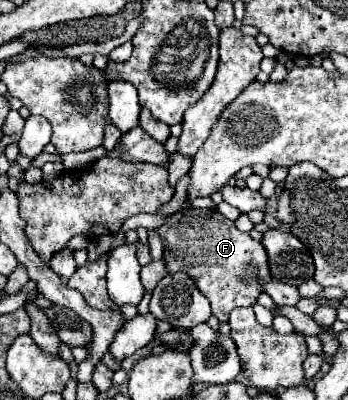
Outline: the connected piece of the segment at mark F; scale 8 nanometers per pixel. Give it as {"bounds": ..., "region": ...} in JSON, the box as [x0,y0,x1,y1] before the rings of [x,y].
{"bounds":[156,209,272,323],"region":[[[182,209],[168,217],[156,233],[164,245],[166,273],[188,273],[200,293],[210,301],[212,313],[220,323],[228,323],[228,315],[234,307],[254,305],[264,291],[264,281],[272,279],[264,245],[254,241],[248,233],[238,231],[236,225],[216,209]]]}

